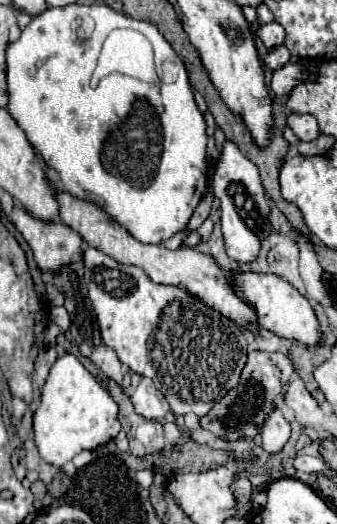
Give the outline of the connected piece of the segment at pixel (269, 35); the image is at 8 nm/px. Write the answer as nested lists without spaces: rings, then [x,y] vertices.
[[[265,23],[265,25],[261,25],[259,29],[257,29],[257,35],[259,35],[259,39],[263,41],[263,45],[267,47],[267,49],[271,49],[271,47],[275,47],[275,45],[281,45],[283,41],[285,41],[285,29],[279,25],[279,23]]]

